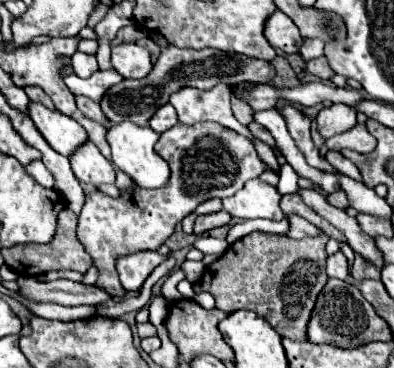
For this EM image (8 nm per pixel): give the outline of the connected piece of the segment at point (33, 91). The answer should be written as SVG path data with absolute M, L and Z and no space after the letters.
M27 86L27 88L23 88L25 90L25 94L29 96L29 100L35 100L35 102L41 102L41 104L45 104L47 108L51 108L51 110L55 110L55 106L53 106L53 102L51 102L51 98L41 90L41 88L35 88L35 86Z

